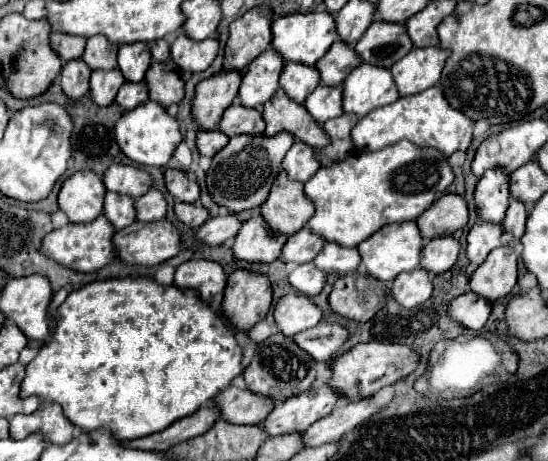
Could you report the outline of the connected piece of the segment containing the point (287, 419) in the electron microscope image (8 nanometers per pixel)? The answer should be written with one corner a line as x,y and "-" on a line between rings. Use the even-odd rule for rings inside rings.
321,385
313,389
313,393
305,391
291,399
279,401
271,415
261,425
267,429
269,435
305,431
311,423
327,417
333,411
339,397
341,397
339,391

